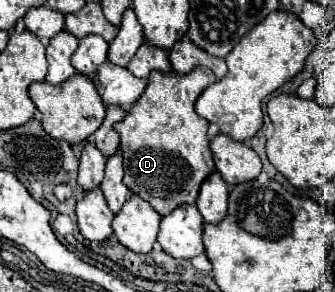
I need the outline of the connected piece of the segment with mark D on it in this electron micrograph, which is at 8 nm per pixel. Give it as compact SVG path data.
M202 66L194 68L190 74L184 76L178 76L176 72L168 74L152 72L142 98L130 108L126 118L116 124L116 130L120 134L120 152L124 158L124 184L142 200L150 202L150 206L160 216L170 214L174 208L182 204L194 204L200 192L200 184L214 172L212 152L208 148L208 136L206 136L208 122L202 122L202 118L194 112L196 98L214 82L216 82L214 74Z

